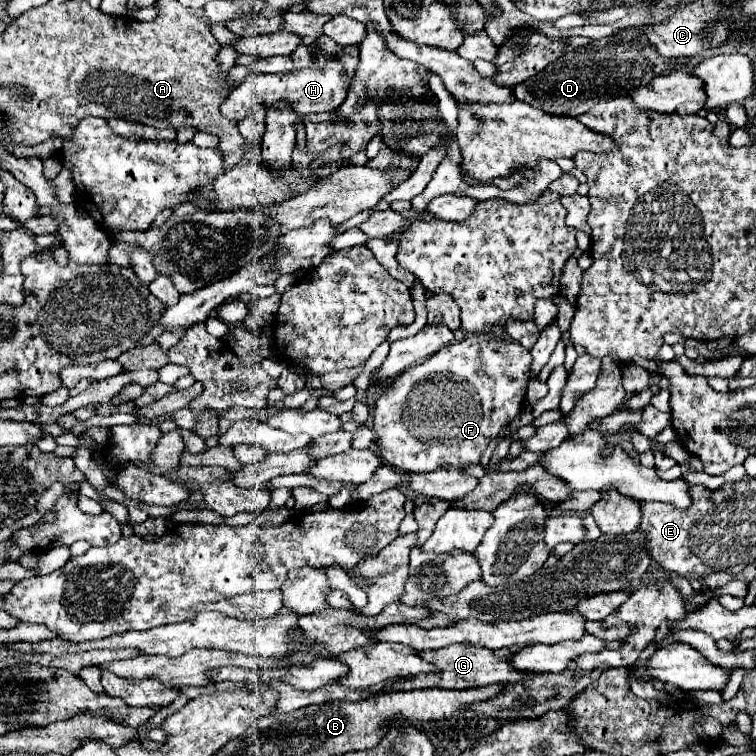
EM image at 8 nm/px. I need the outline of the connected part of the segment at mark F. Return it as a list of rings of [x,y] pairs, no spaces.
[[[475,333],[459,343],[451,343],[435,353],[421,365],[409,367],[391,385],[385,387],[375,405],[373,431],[377,437],[377,453],[393,467],[423,473],[441,465],[453,465],[457,469],[477,465],[483,451],[501,429],[511,423],[525,405],[525,391],[531,373],[531,353],[517,341],[479,339]]]

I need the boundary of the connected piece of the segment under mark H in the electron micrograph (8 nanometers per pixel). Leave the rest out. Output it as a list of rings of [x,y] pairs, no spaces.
[[[323,55],[321,61],[323,61],[323,67],[315,65],[315,67],[291,71],[285,75],[249,75],[249,77],[245,77],[243,83],[235,91],[231,91],[231,95],[225,99],[225,103],[221,105],[221,113],[229,119],[241,121],[247,117],[247,109],[251,109],[253,105],[259,105],[259,103],[263,103],[265,107],[269,107],[269,105],[291,107],[301,117],[337,109],[349,93],[351,79],[341,65],[341,57],[325,57]]]

